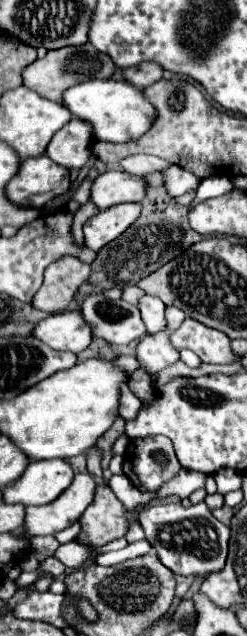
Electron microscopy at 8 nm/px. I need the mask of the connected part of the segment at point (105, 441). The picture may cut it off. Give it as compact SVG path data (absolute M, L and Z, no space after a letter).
M117 416L117 420L115 420L115 424L97 440L97 446L105 452L105 458L103 458L103 466L107 466L107 458L109 458L109 450L111 450L111 446L113 446L113 442L121 436L125 432L125 420L123 420L123 416Z

